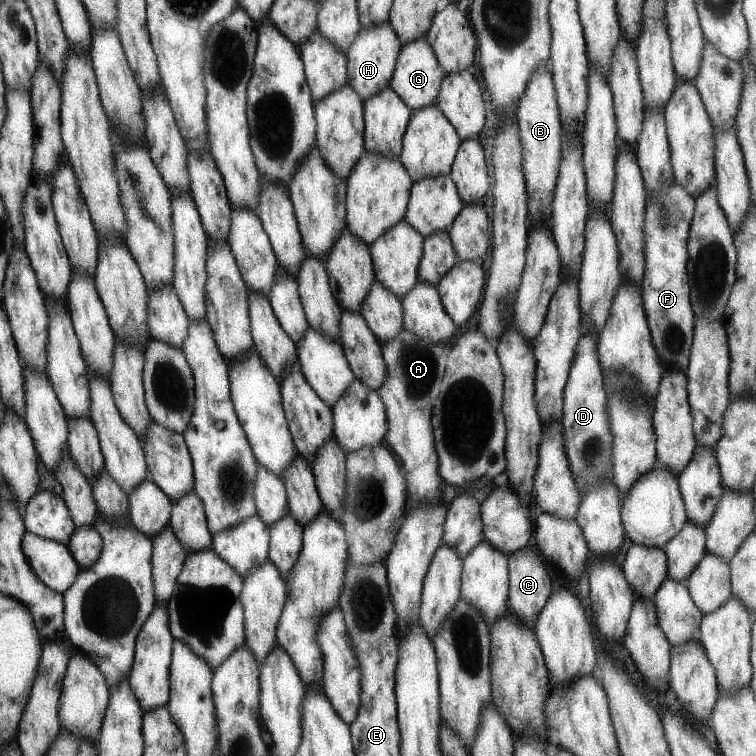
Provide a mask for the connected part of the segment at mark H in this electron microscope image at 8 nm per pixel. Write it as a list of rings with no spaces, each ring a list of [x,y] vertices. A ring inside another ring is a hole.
[[[389,21],[359,30],[357,38],[349,44],[349,50],[344,55],[347,60],[347,81],[355,94],[361,98],[361,102],[365,102],[369,96],[381,92],[383,88],[389,87],[389,80],[393,76],[393,68],[395,68],[395,61],[401,47],[402,44],[399,42],[397,34],[393,32]]]

